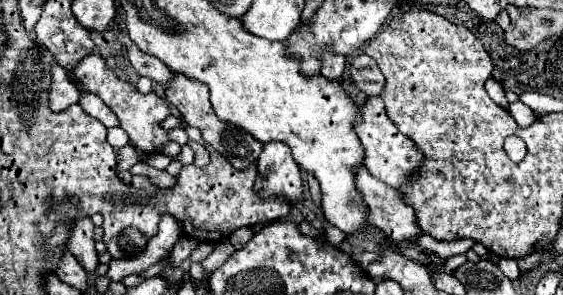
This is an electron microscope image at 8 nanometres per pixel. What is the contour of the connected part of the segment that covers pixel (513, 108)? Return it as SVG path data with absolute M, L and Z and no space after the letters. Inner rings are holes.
M521 101L511 103L511 105L509 105L509 113L511 113L513 119L515 119L519 125L523 125L523 127L529 127L529 125L535 121L535 113L533 113L527 105L523 105Z

